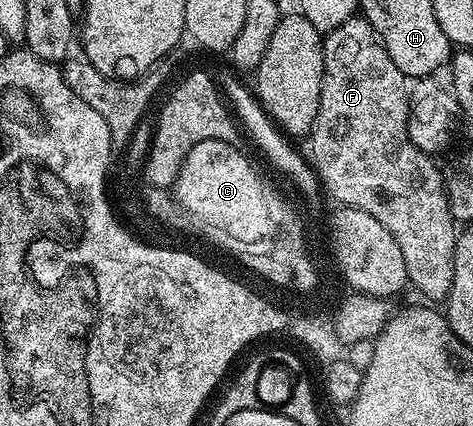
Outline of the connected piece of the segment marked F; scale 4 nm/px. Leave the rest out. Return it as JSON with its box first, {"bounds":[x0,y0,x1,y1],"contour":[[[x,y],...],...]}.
{"bounds":[308,17,456,301],"contour":[[[365,17],[349,19],[344,21],[344,25],[325,32],[322,40],[322,52],[324,53],[324,77],[322,78],[322,88],[320,89],[320,109],[316,109],[316,121],[310,126],[308,136],[308,142],[310,142],[308,159],[318,175],[321,189],[329,198],[331,195],[335,199],[335,204],[343,207],[355,207],[364,213],[372,213],[372,217],[376,217],[376,221],[380,221],[380,225],[384,225],[384,229],[388,229],[388,233],[392,233],[392,237],[396,237],[396,245],[400,245],[400,253],[404,257],[404,269],[406,270],[409,286],[411,288],[415,287],[426,298],[423,300],[434,301],[430,299],[438,299],[438,301],[444,301],[452,289],[456,221],[448,209],[448,197],[446,196],[443,172],[441,170],[438,172],[437,165],[433,163],[435,160],[429,154],[418,149],[413,144],[413,141],[409,139],[411,88],[408,86],[408,77],[404,73],[400,73],[400,69],[396,69],[396,65],[392,62],[392,57],[388,57],[380,37],[372,29],[372,25]]]}

